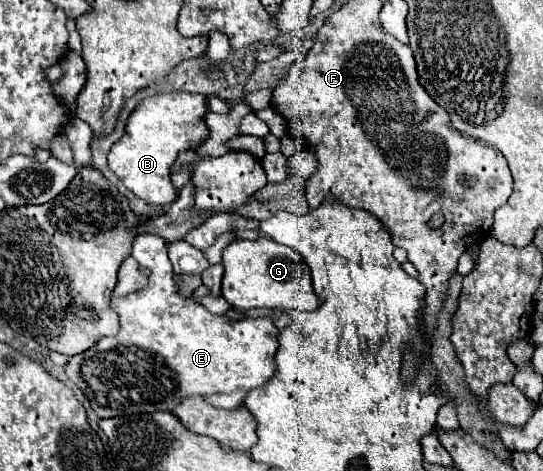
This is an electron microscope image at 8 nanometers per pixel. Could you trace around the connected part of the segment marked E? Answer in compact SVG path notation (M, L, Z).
M138 235L134 239L134 243L132 243L132 257L141 266L149 268L151 273L148 287L142 289L142 291L130 293L126 297L112 297L110 299L110 307L112 307L112 311L118 313L118 319L120 319L120 331L118 331L118 335L114 335L114 337L102 337L94 347L86 349L84 353L78 353L78 355L70 357L68 363L66 363L66 377L84 391L86 399L90 401L92 409L96 411L96 415L100 419L104 419L104 417L118 417L118 415L136 415L136 413L156 413L156 411L168 411L168 413L172 413L182 403L182 399L186 395L202 395L204 401L210 403L216 409L230 409L232 411L232 409L242 407L244 405L244 397L248 395L248 391L254 389L254 387L264 385L276 373L274 355L278 351L278 329L274 327L272 319L250 319L250 317L246 317L246 319L240 319L240 321L230 321L224 315L212 315L202 305L194 303L192 299L182 297L178 293L178 289L174 287L174 281L172 281L172 264L170 259L168 259L168 241L162 239L162 237L158 237L158 235Z

